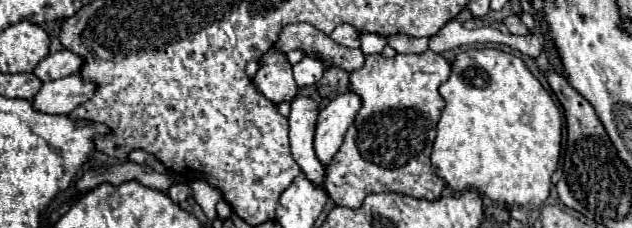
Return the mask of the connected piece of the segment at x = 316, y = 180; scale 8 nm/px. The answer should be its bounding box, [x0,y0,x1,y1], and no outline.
[289,97,325,187]

